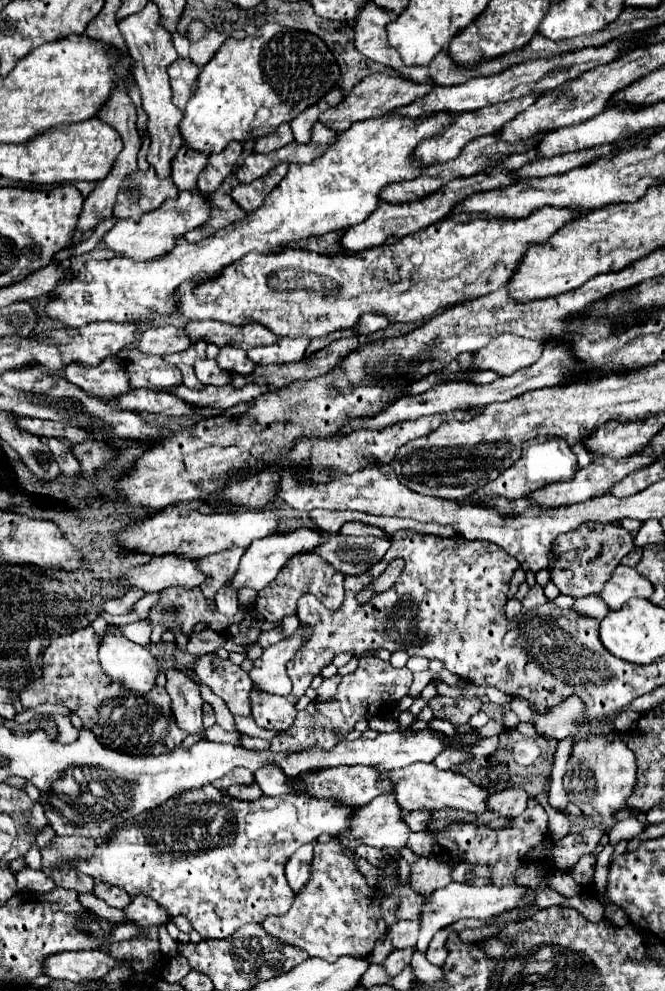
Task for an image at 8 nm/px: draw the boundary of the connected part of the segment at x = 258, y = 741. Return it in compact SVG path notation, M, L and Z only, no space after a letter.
M238 732L238 736L240 736L240 744L244 748L250 748L250 750L266 750L270 746L270 742L262 740L262 738L252 738L252 736L242 734L242 732Z

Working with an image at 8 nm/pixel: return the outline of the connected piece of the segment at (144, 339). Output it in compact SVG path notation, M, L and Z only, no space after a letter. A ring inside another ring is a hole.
M150 326L136 342L136 348L144 354L176 354L190 346L194 346L194 342L180 326Z

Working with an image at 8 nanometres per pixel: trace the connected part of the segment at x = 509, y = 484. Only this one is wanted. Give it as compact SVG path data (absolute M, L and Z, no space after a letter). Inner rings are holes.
M540 436L534 438L532 442L528 442L528 450L524 450L522 458L510 466L508 470L504 470L494 482L488 482L484 488L478 490L478 496L504 496L508 500L516 500L516 498L526 498L530 492L544 488L552 482L564 482L570 480L578 470L578 462L574 452L570 450L570 446L566 444L566 440L562 438L554 438L554 436Z

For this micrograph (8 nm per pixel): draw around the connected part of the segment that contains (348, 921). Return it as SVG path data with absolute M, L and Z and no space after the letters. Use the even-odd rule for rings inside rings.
M336 842L316 844L306 890L296 894L294 904L286 914L268 916L262 926L282 944L302 948L310 956L324 958L326 962L336 962L340 956L366 958L376 942L380 942L388 932L388 926L380 916L378 892L366 884L356 860L346 856L342 846Z

